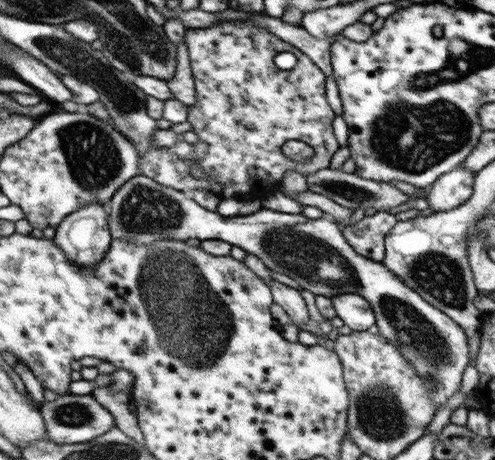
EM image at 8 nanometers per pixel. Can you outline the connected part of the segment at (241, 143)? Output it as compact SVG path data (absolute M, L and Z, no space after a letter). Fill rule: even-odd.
M242 19L222 21L208 28L186 28L183 40L191 60L196 91L196 100L189 104L187 121L200 141L193 144L193 158L180 158L168 147L150 149L141 155L142 175L189 195L193 190L209 190L220 199L243 195L263 199L278 189L284 174L289 170L300 172L306 177L330 166L331 158L341 147L333 132L336 114L327 101L325 74L301 50L280 40L269 30L257 27L252 21ZM280 52L293 52L297 58L296 68L280 70L274 60ZM288 140L309 144L314 149L314 156L305 162L290 160L281 147ZM193 162L204 168L207 178L194 178L190 173Z

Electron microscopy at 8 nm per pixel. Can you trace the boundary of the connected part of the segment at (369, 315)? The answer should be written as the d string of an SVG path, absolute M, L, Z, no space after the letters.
M339 294L331 297L336 316L352 331L366 331L374 328L375 312L370 303L357 294Z

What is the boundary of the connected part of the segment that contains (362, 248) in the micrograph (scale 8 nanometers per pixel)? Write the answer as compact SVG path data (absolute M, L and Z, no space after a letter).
M377 211L370 217L365 216L356 224L346 224L342 231L344 238L357 253L382 260L385 257L386 235L397 221L397 218L388 211Z

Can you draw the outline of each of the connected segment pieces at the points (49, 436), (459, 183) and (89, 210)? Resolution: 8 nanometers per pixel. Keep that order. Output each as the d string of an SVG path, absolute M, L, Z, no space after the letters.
M62 395L54 401L46 401L40 408L45 418L45 440L54 444L78 444L102 436L115 426L112 414L92 396Z
M458 165L438 177L436 182L427 187L425 198L429 204L428 212L448 212L464 204L474 192L475 174Z
M91 202L87 206L83 206L81 210L69 215L60 226L55 228L53 237L58 248L65 252L66 258L83 268L93 268L101 263L109 247L112 246L112 239L112 233L109 229L108 205L97 202Z

